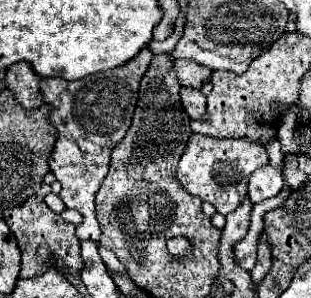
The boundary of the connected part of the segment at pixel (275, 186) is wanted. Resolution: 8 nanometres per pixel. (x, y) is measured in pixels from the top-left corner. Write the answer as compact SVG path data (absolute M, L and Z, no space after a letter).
M269 162L263 164L259 170L255 170L249 178L249 198L253 204L277 196L285 186L285 180L281 172L271 166Z

